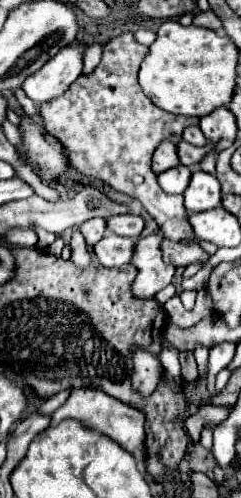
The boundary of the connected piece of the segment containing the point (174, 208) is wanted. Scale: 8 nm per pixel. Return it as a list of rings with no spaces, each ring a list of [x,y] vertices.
[[[123,32],[111,38],[103,50],[99,66],[91,74],[79,76],[63,96],[41,104],[41,116],[47,132],[55,136],[69,152],[71,166],[85,176],[99,178],[117,192],[137,198],[145,210],[157,220],[163,236],[183,244],[195,242],[191,224],[187,224],[187,210],[183,208],[183,196],[171,196],[157,184],[157,174],[151,170],[151,156],[159,142],[179,142],[187,126],[195,126],[199,120],[189,116],[171,116],[161,108],[155,108],[143,94],[137,72],[149,52],[139,44],[133,32]]]

